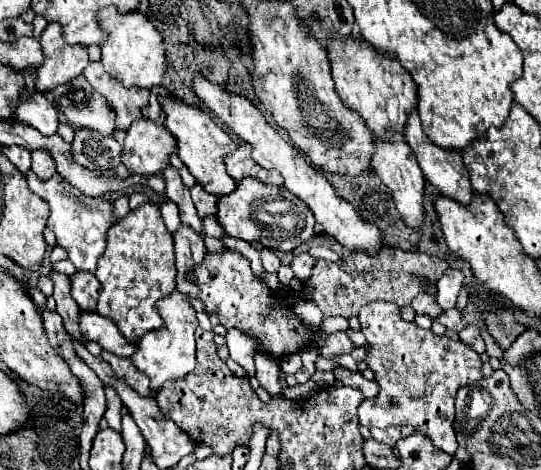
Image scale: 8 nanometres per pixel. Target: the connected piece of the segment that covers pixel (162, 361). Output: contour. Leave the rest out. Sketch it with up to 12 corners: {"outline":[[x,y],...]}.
{"outline":[[189,295],[157,301],[165,325],[139,339],[131,357],[151,377],[165,381],[195,369],[199,321]]}

